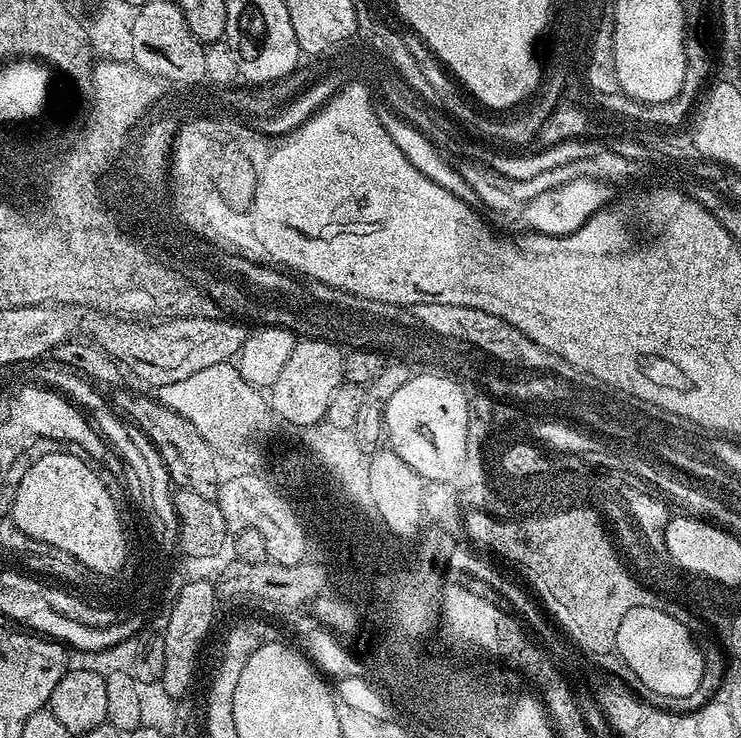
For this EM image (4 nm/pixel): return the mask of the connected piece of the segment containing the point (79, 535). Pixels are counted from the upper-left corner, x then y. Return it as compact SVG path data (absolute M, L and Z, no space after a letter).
M48 452L38 457L16 488L10 519L30 538L57 547L68 557L83 557L93 568L111 572L124 560L124 536L112 500L100 486L104 476L83 455L75 455Z

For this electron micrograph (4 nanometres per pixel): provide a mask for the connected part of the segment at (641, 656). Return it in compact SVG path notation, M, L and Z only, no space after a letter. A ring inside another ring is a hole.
M653 606L631 608L619 619L623 623L620 629L623 653L619 656L623 667L630 669L657 694L682 698L698 690L702 682L705 653L696 645L696 636L686 626Z

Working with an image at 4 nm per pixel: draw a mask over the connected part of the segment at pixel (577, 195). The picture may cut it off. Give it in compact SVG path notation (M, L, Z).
M585 176L577 177L574 180L567 179L554 188L538 194L520 210L494 208L490 211L491 217L498 223L522 230L521 232L538 232L545 236L568 236L584 227L589 218L605 207L612 198L609 190L606 189L609 187L603 181Z

